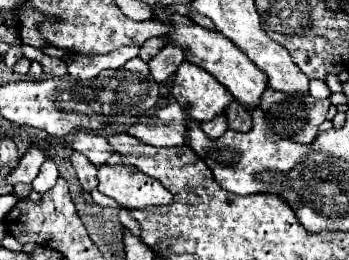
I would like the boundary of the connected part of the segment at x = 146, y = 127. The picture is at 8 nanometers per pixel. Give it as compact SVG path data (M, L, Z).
M168 104L148 118L132 124L128 134L142 138L150 146L184 146L188 136L188 118L178 104Z

